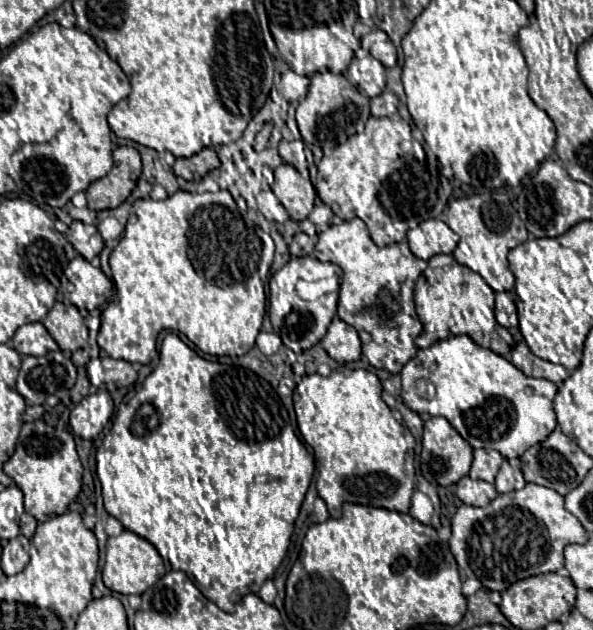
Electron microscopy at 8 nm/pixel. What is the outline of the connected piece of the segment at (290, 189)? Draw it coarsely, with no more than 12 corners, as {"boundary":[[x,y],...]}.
{"boundary":[[277,167],[271,189],[293,221],[309,217],[317,194],[295,167]]}

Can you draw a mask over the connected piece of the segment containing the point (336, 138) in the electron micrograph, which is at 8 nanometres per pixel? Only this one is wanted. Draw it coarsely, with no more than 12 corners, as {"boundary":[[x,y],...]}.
{"boundary":[[343,75],[311,77],[296,108],[303,141],[329,155],[363,131],[369,97]]}

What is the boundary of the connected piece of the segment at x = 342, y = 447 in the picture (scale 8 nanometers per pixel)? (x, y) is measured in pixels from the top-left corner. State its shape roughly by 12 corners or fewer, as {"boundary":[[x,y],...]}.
{"boundary":[[375,373],[305,375],[297,427],[329,515],[409,513],[415,439]]}

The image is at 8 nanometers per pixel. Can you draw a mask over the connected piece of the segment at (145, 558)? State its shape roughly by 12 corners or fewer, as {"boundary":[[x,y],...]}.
{"boundary":[[131,531],[108,538],[103,583],[141,595],[163,559]]}

